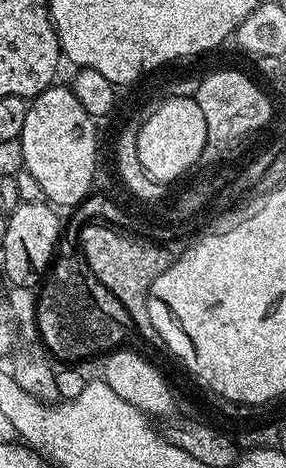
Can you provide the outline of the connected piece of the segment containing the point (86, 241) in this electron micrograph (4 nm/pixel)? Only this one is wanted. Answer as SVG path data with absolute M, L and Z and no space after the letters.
M95 224L79 227L78 234L80 234L80 238L78 237L78 245L80 253L83 254L86 264L90 264L90 272L94 272L94 276L98 276L98 280L102 280L106 292L110 292L114 296L114 300L118 300L118 304L122 304L122 308L126 308L135 333L140 333L142 341L159 347L161 341L158 332L154 328L154 324L150 320L148 296L145 291L147 290L148 283L152 281L152 278L156 277L157 271L160 271L161 267L164 267L165 254L161 250L152 249L152 246L146 245L144 237L136 235L135 238L134 235L128 233L132 232L125 232L123 229L111 224Z

